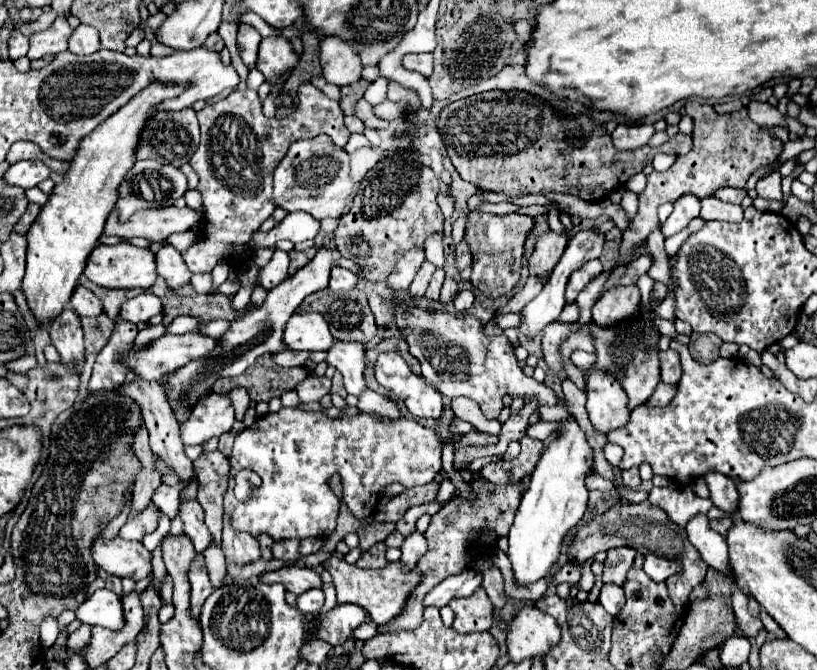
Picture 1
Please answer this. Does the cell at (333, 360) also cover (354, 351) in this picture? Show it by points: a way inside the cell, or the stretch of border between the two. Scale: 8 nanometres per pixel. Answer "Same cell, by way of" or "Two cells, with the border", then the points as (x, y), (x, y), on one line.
Same cell, by way of (341, 355)

